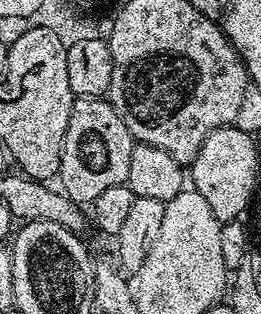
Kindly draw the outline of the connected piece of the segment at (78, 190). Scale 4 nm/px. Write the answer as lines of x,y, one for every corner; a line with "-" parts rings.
76,97
71,110
71,122
67,122
67,134
63,142
60,187
66,196
82,206
92,205
103,190
125,183
127,170
131,167
133,135
127,130
123,118
109,103
108,99

